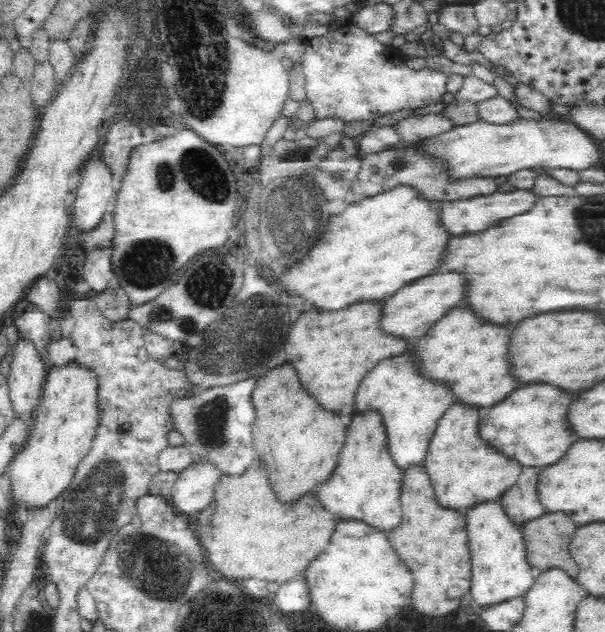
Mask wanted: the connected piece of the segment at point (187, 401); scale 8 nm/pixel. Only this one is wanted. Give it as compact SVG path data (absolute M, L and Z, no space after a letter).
M258 374L234 384L196 391L190 397L172 399L167 404L167 416L184 437L183 446L190 453L193 465L214 466L221 477L228 478L244 477L251 470L256 458L251 432L256 416L252 394L260 378Z

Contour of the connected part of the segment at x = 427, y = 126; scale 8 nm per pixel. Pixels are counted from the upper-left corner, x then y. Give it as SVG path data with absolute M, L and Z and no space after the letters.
M428 112L428 114L408 117L396 125L398 125L400 133L404 135L407 145L411 145L423 138L448 132L457 124L448 114Z

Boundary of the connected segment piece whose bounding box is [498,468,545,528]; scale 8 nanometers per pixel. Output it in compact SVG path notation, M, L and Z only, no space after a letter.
M524 468L518 482L498 502L503 513L506 514L507 520L518 528L532 522L532 520L537 520L545 513L542 505L538 503L538 494L536 494L537 490L535 489L535 470Z

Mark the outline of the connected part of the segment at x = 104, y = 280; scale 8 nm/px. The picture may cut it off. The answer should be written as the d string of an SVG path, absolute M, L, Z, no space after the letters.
M100 245L86 252L83 266L83 278L98 289L98 292L110 286L108 282L114 278L112 270L113 246Z

